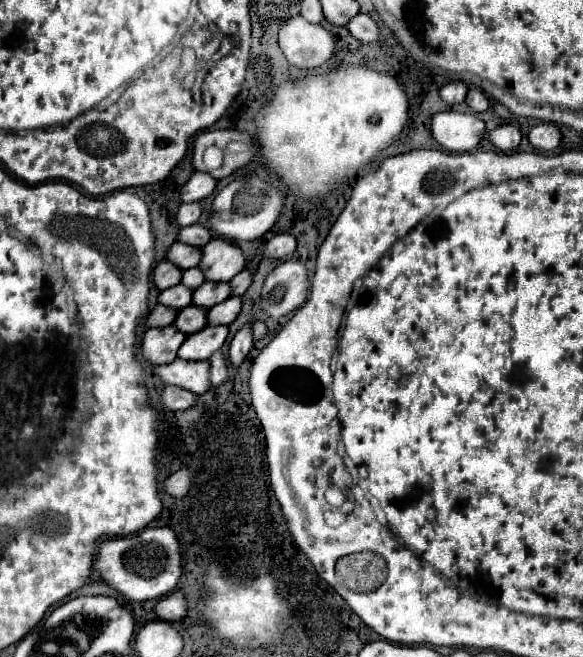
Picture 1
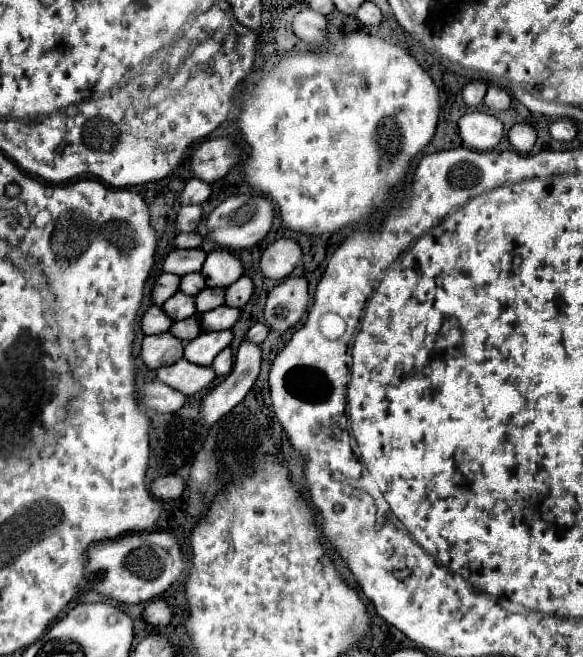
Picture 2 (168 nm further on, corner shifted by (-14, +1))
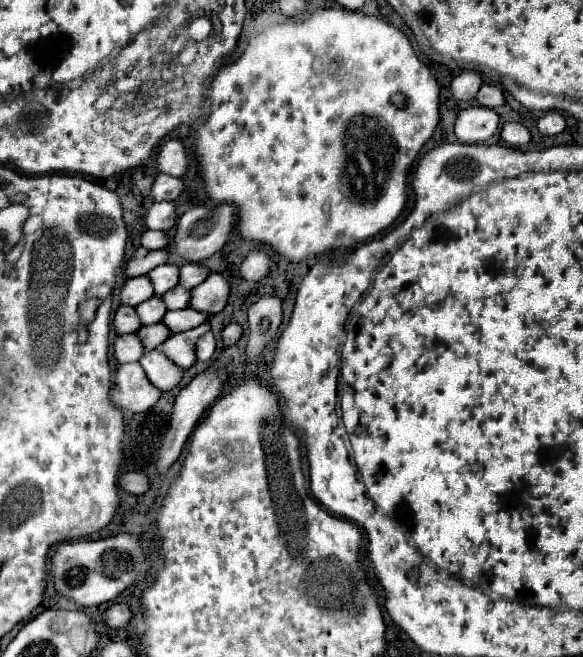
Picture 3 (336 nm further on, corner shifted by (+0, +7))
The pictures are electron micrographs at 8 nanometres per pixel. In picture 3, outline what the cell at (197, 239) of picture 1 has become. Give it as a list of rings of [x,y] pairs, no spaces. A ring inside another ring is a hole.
[[[145,231],[145,233],[141,235],[141,247],[149,249],[149,251],[153,251],[153,249],[163,249],[163,247],[167,247],[167,243],[169,243],[169,239],[167,239],[167,235],[161,233],[161,231]]]

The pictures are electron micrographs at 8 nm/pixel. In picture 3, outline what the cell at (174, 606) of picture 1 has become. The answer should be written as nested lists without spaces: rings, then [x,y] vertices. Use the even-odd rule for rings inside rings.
[[[119,603],[119,605],[109,605],[103,613],[103,621],[107,627],[113,627],[113,629],[119,629],[123,625],[127,625],[127,621],[131,619],[131,611],[127,605]]]

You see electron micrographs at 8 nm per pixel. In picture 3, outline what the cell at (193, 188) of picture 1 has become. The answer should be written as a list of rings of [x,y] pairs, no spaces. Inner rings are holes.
[[[157,175],[151,187],[151,195],[155,201],[175,201],[183,191],[183,181],[171,175]]]

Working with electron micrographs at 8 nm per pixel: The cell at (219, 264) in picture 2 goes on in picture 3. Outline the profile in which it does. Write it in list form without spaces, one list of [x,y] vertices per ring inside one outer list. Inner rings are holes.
[[[185,263],[179,269],[179,285],[183,285],[185,289],[193,289],[199,283],[203,283],[203,279],[209,275],[209,271],[197,263]]]

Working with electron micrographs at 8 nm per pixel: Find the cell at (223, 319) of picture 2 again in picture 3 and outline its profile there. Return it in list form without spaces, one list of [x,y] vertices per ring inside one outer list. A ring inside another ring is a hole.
[[[191,307],[179,309],[179,311],[167,311],[161,319],[161,323],[165,323],[171,333],[189,331],[189,329],[193,329],[193,327],[205,323],[205,321],[207,321],[207,315],[203,315],[199,311],[193,311]]]

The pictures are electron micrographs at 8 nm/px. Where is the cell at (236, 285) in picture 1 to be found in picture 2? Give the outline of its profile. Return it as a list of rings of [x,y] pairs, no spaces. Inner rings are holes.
[[[243,275],[239,281],[235,281],[233,285],[227,287],[227,301],[225,303],[241,309],[247,305],[251,295],[253,295],[253,281],[251,281],[251,277]]]

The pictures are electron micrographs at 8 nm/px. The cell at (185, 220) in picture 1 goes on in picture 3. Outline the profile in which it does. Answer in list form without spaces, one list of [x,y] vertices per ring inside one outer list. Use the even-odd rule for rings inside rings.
[[[169,201],[163,203],[153,203],[151,209],[145,215],[145,227],[147,229],[159,229],[159,231],[169,231],[175,225],[175,205]]]

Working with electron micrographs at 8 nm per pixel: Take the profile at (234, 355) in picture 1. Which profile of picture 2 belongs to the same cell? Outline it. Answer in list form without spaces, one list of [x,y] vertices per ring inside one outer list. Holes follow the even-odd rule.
[[[243,341],[233,363],[233,371],[225,377],[221,385],[211,389],[201,401],[201,417],[207,427],[219,421],[235,405],[243,401],[253,383],[259,377],[261,367],[261,345],[253,341]]]

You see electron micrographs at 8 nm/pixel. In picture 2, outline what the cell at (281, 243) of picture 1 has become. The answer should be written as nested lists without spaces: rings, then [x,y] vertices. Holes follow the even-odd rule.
[[[277,239],[271,243],[261,257],[261,273],[269,279],[285,279],[301,259],[301,245],[295,239]]]

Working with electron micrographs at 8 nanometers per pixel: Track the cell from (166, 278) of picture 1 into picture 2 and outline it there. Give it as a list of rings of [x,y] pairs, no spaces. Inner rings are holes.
[[[163,273],[163,275],[157,279],[155,287],[153,287],[153,303],[155,303],[155,305],[163,305],[165,299],[173,297],[173,293],[179,291],[179,281],[181,281],[179,275]]]

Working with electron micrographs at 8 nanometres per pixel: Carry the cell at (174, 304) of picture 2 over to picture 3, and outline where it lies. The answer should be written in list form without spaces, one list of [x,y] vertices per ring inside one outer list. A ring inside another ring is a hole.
[[[153,295],[145,303],[141,303],[135,311],[137,311],[137,315],[139,315],[139,319],[141,319],[143,325],[153,325],[153,323],[159,323],[161,321],[161,317],[165,315],[167,309],[161,303],[161,297],[159,295]]]

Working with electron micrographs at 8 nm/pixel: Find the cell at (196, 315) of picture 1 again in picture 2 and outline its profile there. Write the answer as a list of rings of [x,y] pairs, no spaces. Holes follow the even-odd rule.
[[[195,313],[193,317],[189,317],[185,321],[175,321],[169,331],[173,331],[177,337],[183,337],[183,341],[195,339],[199,335],[199,331],[201,331],[201,325],[197,323],[197,315],[199,313]]]

